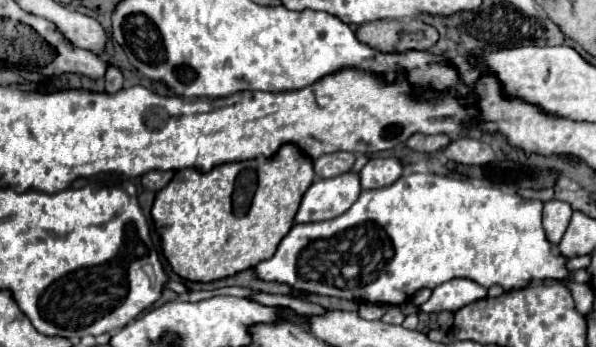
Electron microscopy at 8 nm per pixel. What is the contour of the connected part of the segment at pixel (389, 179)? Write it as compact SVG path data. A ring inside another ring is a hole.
M369 159L361 169L361 187L363 189L379 189L395 183L403 175L403 165L397 159Z

